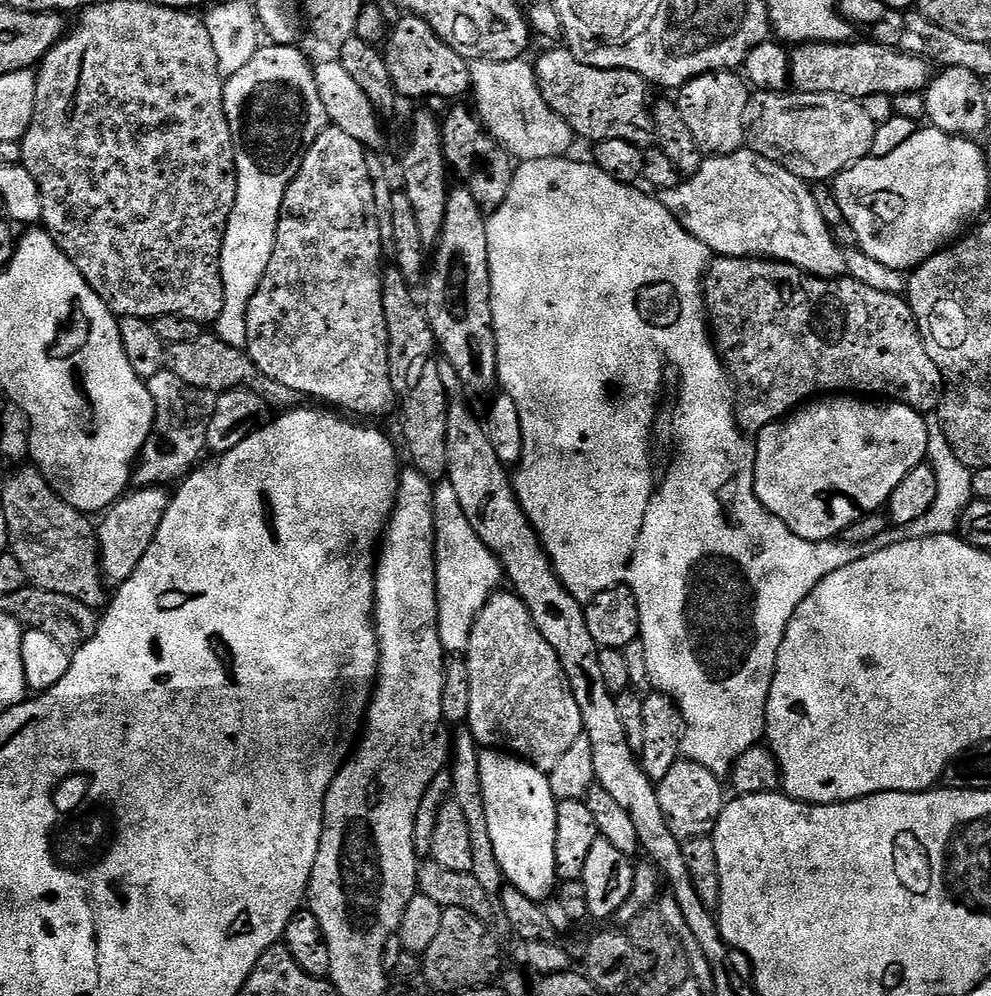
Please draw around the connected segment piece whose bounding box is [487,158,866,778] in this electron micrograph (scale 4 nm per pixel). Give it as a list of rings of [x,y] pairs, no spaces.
[[[561,158],[559,160],[525,160],[512,173],[510,182],[510,194],[506,194],[504,204],[501,208],[495,209],[487,217],[488,222],[488,261],[490,262],[490,282],[492,283],[492,328],[496,331],[496,349],[498,350],[498,366],[496,374],[498,384],[501,389],[518,406],[518,414],[522,418],[522,434],[524,435],[524,453],[520,459],[518,467],[514,472],[514,487],[516,497],[520,499],[520,505],[528,521],[534,525],[541,540],[544,541],[544,549],[548,552],[548,557],[552,559],[554,570],[558,578],[570,590],[570,594],[578,603],[587,606],[594,596],[602,594],[602,590],[610,590],[617,586],[629,588],[634,594],[634,598],[640,607],[640,623],[642,625],[642,639],[644,649],[648,655],[648,678],[651,687],[657,692],[669,696],[680,708],[680,715],[683,720],[682,728],[682,756],[683,759],[698,762],[698,766],[706,766],[715,776],[724,778],[731,773],[732,768],[740,758],[746,754],[746,750],[757,747],[761,743],[766,732],[766,717],[768,714],[768,695],[772,679],[776,673],[776,663],[778,662],[778,650],[782,646],[782,638],[786,634],[786,626],[790,618],[802,606],[802,602],[822,582],[826,574],[834,574],[834,570],[842,570],[842,566],[850,566],[850,562],[858,562],[866,551],[865,545],[848,544],[843,538],[833,538],[830,540],[807,540],[798,538],[794,530],[786,526],[774,514],[767,512],[762,506],[760,499],[756,497],[756,445],[745,433],[740,431],[740,425],[736,422],[736,389],[724,365],[720,362],[720,356],[716,353],[716,345],[710,335],[710,321],[708,313],[704,307],[704,277],[710,263],[710,249],[694,238],[674,218],[670,210],[655,195],[647,191],[639,192],[639,187],[631,184],[623,184],[610,174],[606,174],[601,168],[597,168],[595,163],[579,164],[573,158]]]

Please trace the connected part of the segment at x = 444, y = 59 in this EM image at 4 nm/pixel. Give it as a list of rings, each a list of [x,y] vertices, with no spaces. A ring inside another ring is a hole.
[[[411,14],[401,15],[401,19],[393,24],[391,32],[384,44],[384,62],[393,80],[393,86],[401,97],[409,96],[412,100],[424,100],[427,96],[441,96],[447,102],[457,98],[467,97],[472,90],[472,69],[469,61],[460,56],[445,43],[437,32],[420,16]]]

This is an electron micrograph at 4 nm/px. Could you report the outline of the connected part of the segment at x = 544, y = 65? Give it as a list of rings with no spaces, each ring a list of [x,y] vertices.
[[[556,48],[553,52],[546,53],[540,61],[535,61],[536,81],[548,105],[572,127],[577,137],[585,136],[586,139],[592,140],[591,142],[622,138],[642,149],[655,145],[658,139],[652,108],[650,101],[648,102],[650,88],[646,81],[630,70],[595,68],[581,59],[575,51],[572,52],[567,52],[564,48]]]

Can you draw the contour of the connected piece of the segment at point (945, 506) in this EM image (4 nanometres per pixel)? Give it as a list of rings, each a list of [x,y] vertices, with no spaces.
[[[932,414],[926,419],[926,430],[928,431],[928,455],[927,463],[931,464],[932,469],[936,471],[938,478],[938,498],[934,498],[934,506],[905,528],[896,528],[895,531],[887,530],[877,540],[876,548],[885,548],[896,543],[897,540],[906,540],[926,538],[927,536],[950,536],[953,535],[960,527],[960,516],[966,510],[966,506],[972,503],[974,497],[972,494],[972,474],[973,469],[967,468],[962,462],[958,462],[956,452],[950,446],[946,438],[946,430],[942,426],[939,415]]]

